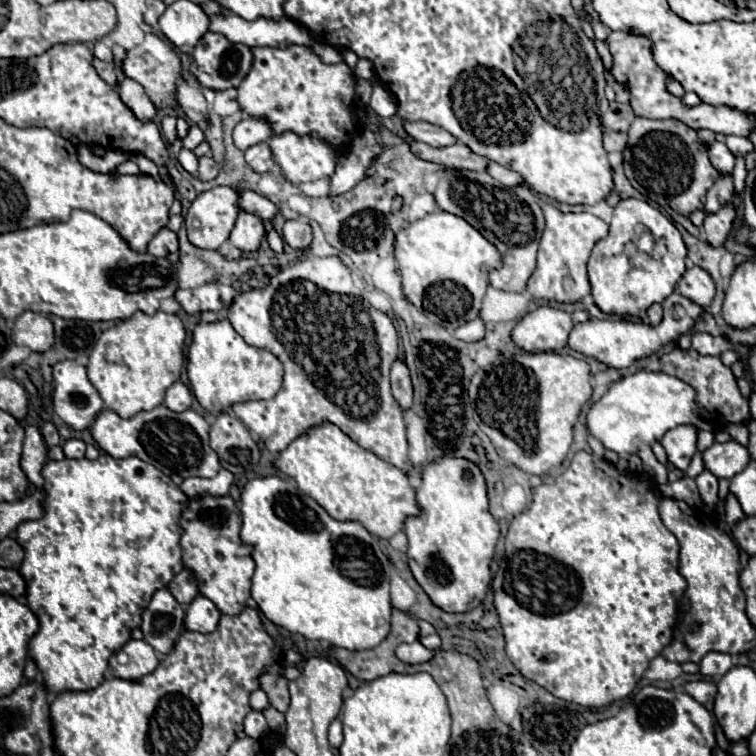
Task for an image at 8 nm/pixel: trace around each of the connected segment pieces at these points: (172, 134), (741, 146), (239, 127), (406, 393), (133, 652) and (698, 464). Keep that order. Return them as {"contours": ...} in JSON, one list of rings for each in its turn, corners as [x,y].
{"contours":[[[[166,116],[164,120],[162,120],[162,124],[160,124],[160,128],[162,128],[162,134],[166,136],[166,142],[168,144],[174,144],[176,142],[176,116]]],[[[729,135],[726,137],[725,143],[733,153],[745,154],[751,149],[751,143],[745,137],[734,137],[731,143],[731,135]]],[[[246,116],[234,128],[234,144],[240,150],[246,150],[254,144],[266,142],[272,134],[274,134],[274,130],[270,130],[270,122],[262,122],[262,118]]],[[[404,360],[394,362],[392,372],[390,372],[390,382],[392,382],[394,398],[406,410],[412,404],[412,378]]],[[[130,640],[124,646],[124,652],[130,656],[130,664],[120,666],[120,664],[112,664],[110,666],[110,674],[114,678],[122,678],[122,680],[138,680],[144,678],[146,674],[152,674],[158,666],[158,658],[156,652],[150,644],[146,644],[144,640]]],[[[696,452],[693,456],[688,469],[686,470],[686,474],[691,478],[696,478],[698,474],[700,474],[704,470],[704,464],[702,460],[702,454],[700,452]]]]}

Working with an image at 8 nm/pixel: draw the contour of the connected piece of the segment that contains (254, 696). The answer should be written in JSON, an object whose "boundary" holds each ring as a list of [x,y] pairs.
{"boundary":[[[254,690],[254,692],[250,694],[250,706],[252,706],[254,710],[264,710],[266,706],[270,706],[270,704],[268,704],[268,696],[266,696],[262,690]]]}

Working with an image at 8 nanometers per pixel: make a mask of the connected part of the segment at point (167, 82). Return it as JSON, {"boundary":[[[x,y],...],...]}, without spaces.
{"boundary":[[[146,34],[142,44],[128,50],[126,58],[122,62],[122,70],[128,78],[132,78],[132,80],[136,80],[144,86],[146,94],[156,104],[156,108],[160,108],[160,110],[164,110],[164,108],[178,110],[180,108],[178,100],[176,100],[176,94],[178,94],[178,86],[186,82],[184,76],[182,76],[182,62],[180,62],[178,52],[166,40],[162,40],[160,36]]]}

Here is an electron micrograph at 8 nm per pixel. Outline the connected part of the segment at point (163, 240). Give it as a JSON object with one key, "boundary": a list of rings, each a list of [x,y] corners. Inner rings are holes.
{"boundary":[[[168,228],[158,230],[158,234],[154,234],[154,238],[148,244],[148,252],[154,256],[168,256],[170,252],[176,252],[176,250],[178,250],[178,238]]]}

